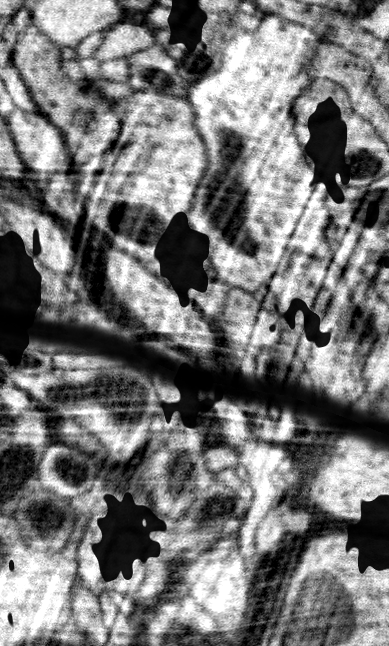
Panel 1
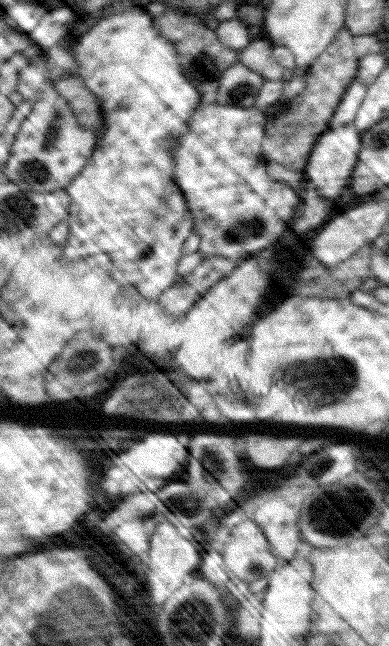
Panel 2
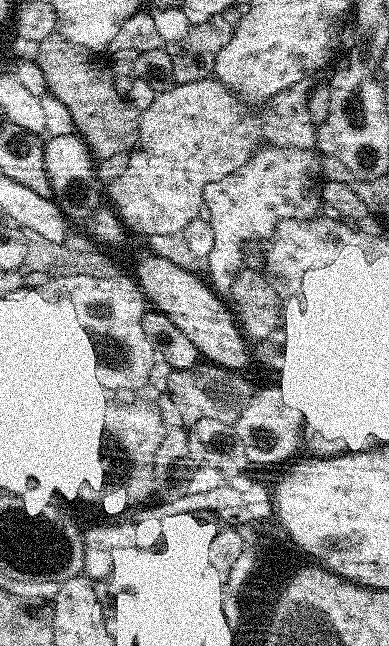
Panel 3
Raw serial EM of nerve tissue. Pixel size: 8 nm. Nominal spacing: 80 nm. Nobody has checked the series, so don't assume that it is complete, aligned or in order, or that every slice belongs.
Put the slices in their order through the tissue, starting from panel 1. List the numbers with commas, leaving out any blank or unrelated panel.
1, 2, 3

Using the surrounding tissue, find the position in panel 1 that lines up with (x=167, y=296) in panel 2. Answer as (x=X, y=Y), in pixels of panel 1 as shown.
(x=219, y=289)

